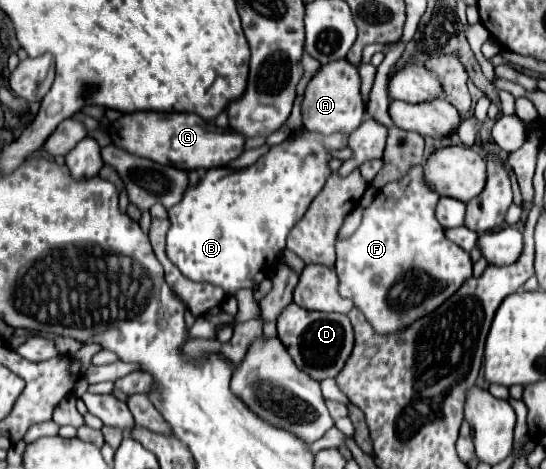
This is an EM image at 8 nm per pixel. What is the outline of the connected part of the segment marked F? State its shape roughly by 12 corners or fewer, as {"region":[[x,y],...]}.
{"region":[[423,166],[337,242],[339,294],[401,332],[467,278]]}

